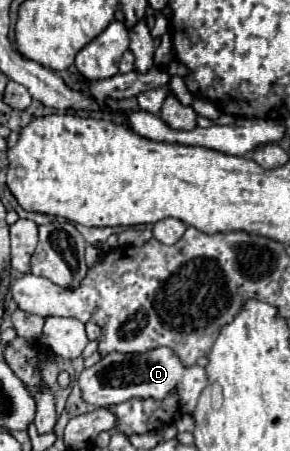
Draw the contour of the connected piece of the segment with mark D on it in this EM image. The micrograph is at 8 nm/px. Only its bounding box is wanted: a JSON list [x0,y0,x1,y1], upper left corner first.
[79,348,207,412]

